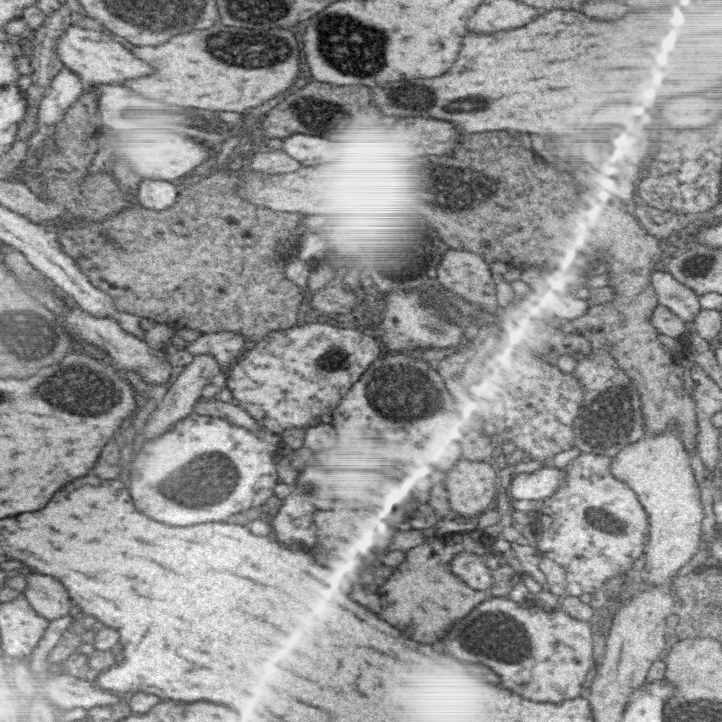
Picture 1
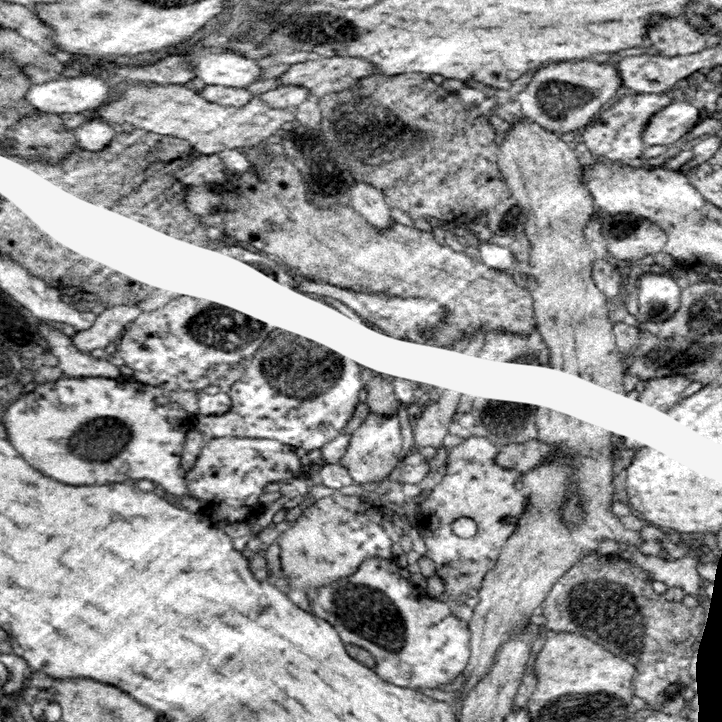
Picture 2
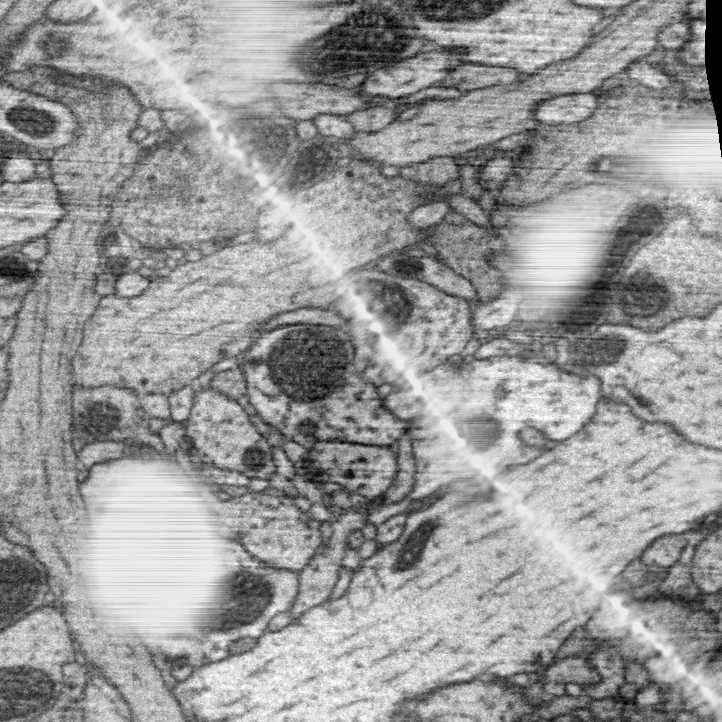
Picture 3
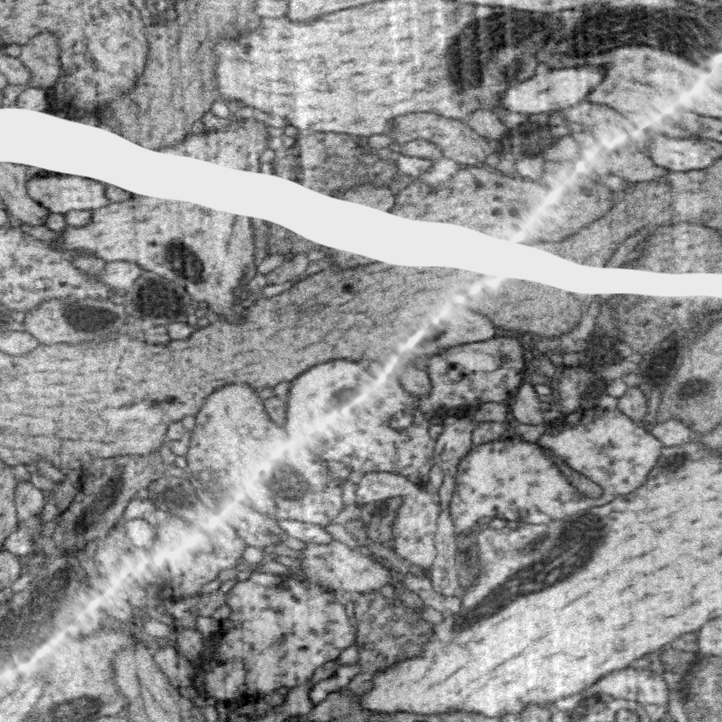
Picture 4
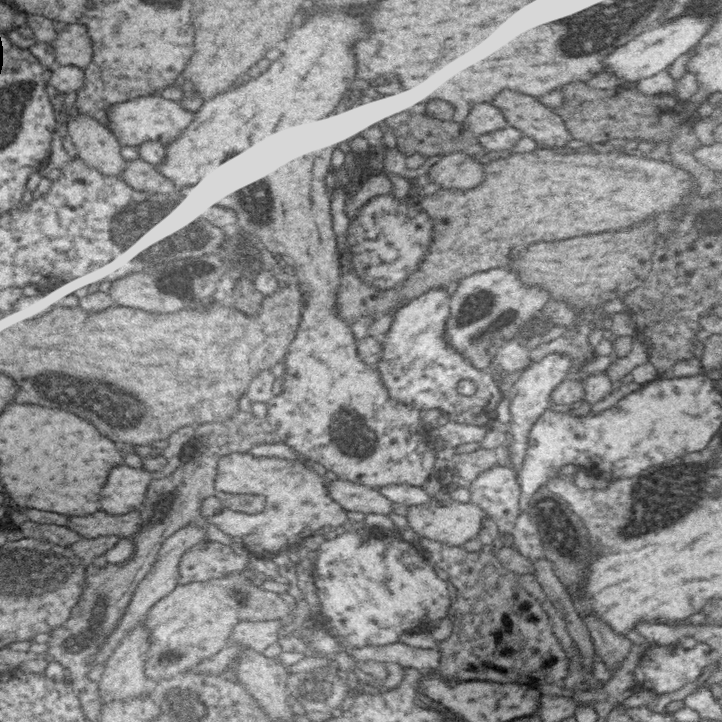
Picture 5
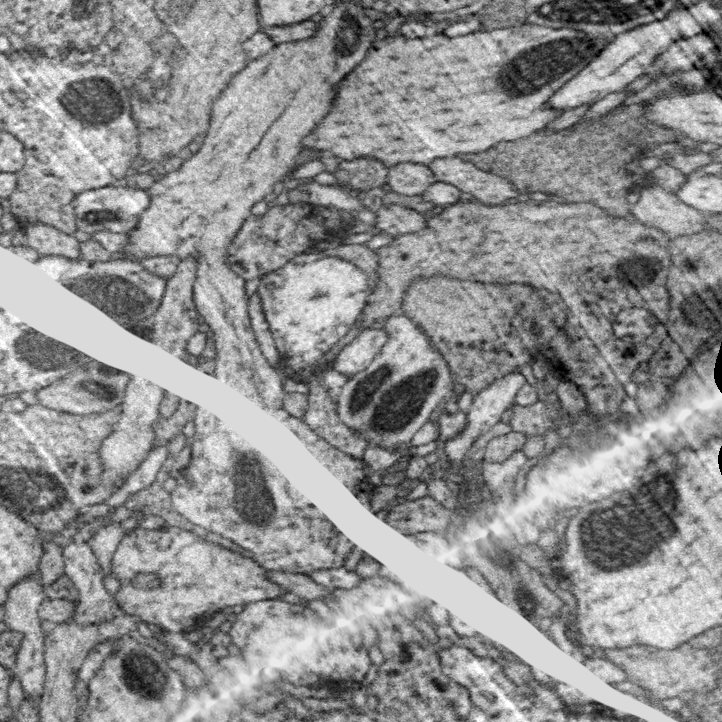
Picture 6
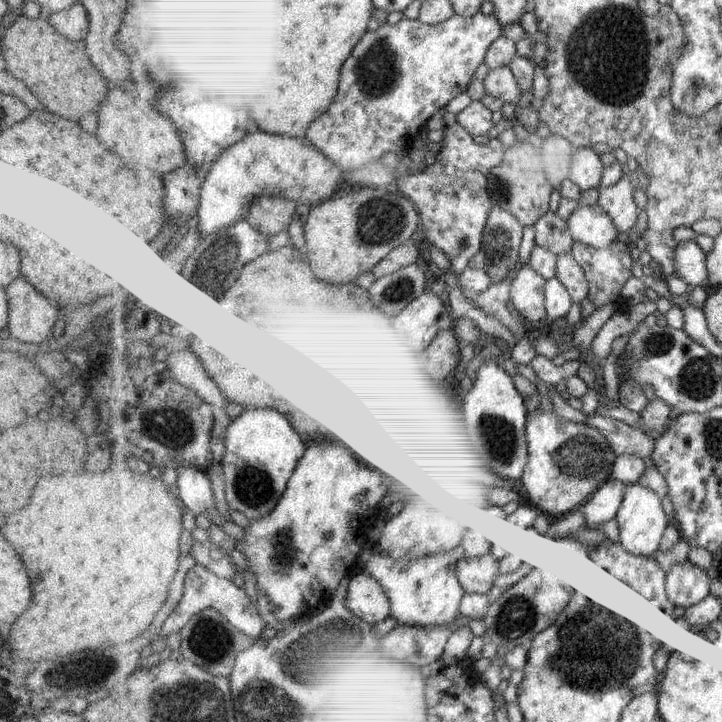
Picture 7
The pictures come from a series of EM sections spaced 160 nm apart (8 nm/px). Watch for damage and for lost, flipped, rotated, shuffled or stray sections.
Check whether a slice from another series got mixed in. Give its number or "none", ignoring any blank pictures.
7

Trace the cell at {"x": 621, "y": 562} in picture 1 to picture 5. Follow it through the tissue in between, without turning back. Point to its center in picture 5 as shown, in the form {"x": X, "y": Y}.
{"x": 298, "y": 501}

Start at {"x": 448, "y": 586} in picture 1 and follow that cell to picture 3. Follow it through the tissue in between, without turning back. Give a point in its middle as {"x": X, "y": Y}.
{"x": 272, "y": 529}

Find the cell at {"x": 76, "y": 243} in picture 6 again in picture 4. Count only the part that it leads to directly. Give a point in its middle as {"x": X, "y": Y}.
{"x": 10, "y": 180}

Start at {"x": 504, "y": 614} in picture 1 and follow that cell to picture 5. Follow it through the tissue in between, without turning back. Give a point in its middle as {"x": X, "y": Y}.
{"x": 369, "y": 584}

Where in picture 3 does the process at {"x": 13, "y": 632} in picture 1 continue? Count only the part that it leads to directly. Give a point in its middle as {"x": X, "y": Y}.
{"x": 716, "y": 560}

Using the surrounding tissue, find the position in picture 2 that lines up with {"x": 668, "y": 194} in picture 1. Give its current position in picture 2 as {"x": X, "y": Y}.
{"x": 612, "y": 147}

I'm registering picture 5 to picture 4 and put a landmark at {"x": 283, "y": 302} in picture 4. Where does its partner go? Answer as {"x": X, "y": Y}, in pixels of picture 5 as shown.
{"x": 361, "y": 245}

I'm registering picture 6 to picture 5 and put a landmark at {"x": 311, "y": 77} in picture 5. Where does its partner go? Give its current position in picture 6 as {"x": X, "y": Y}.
{"x": 241, "y": 165}

